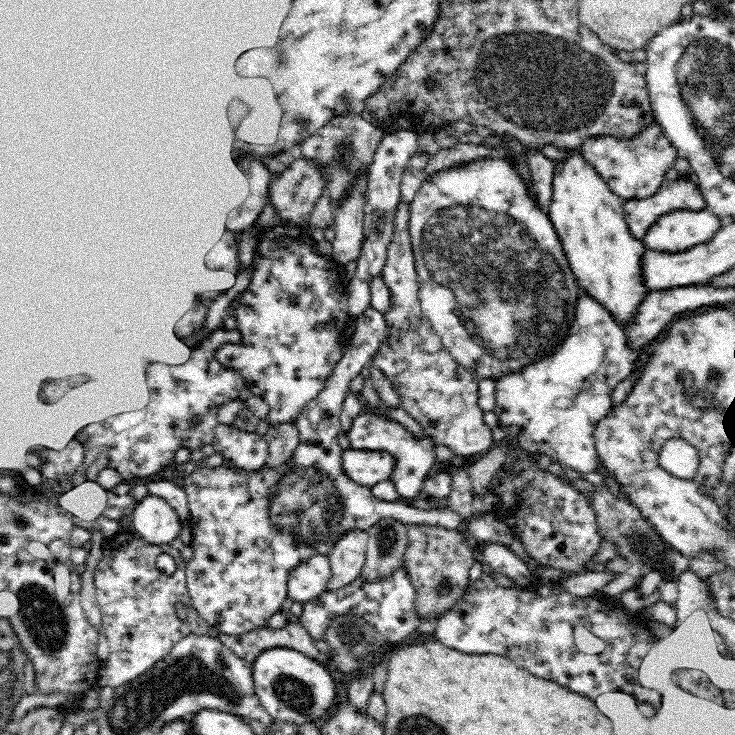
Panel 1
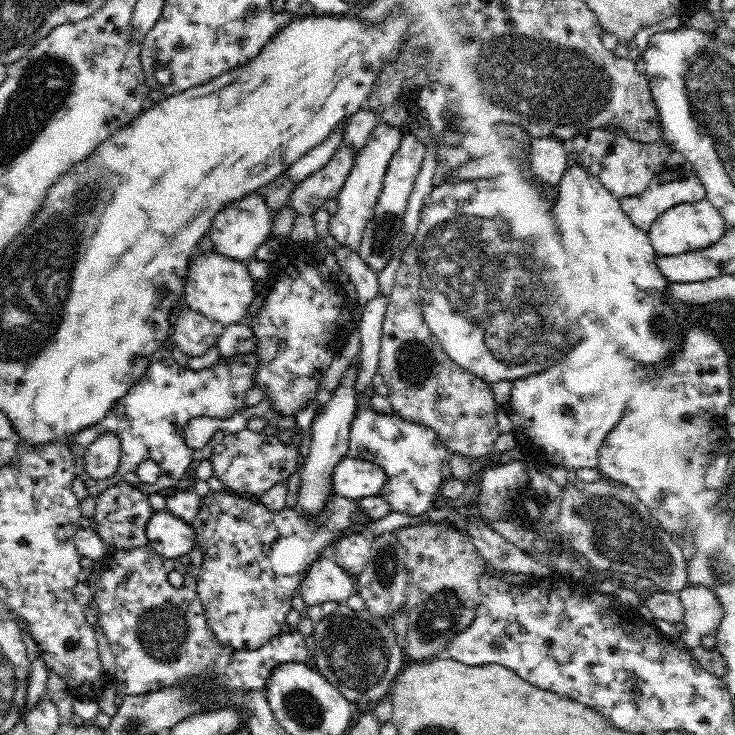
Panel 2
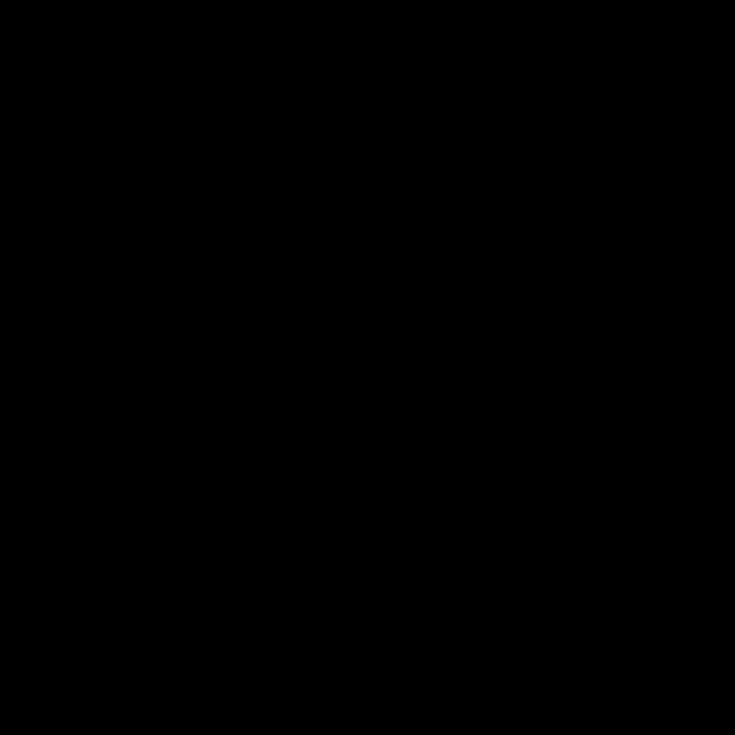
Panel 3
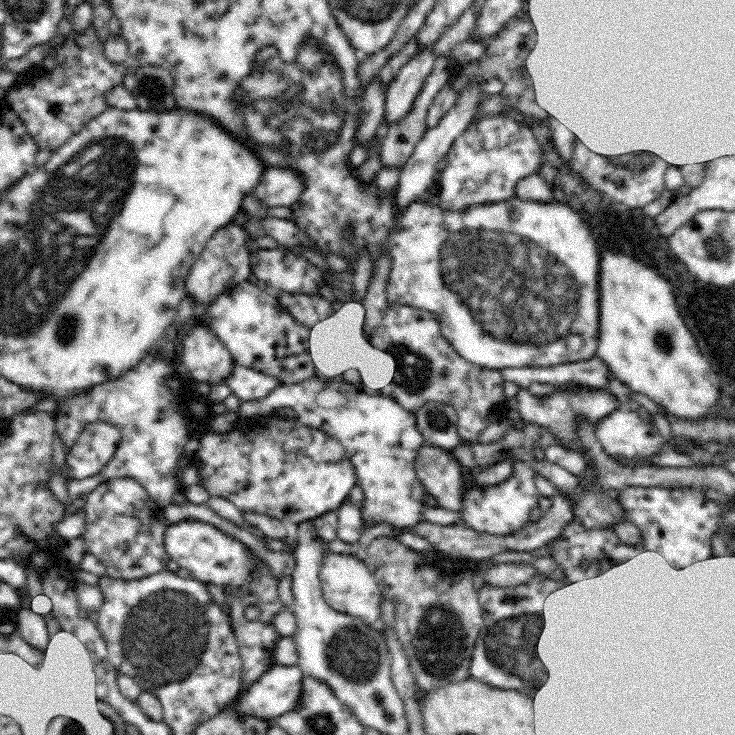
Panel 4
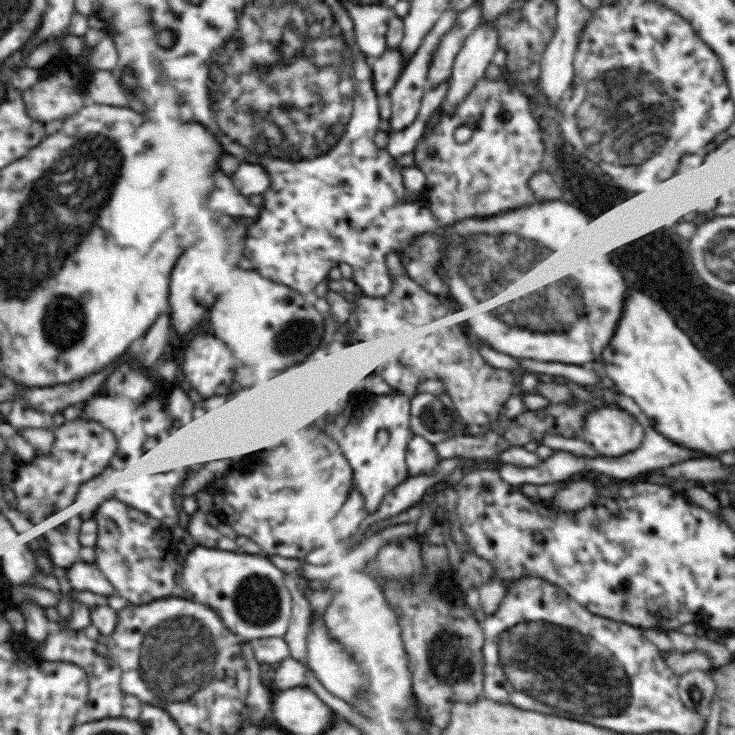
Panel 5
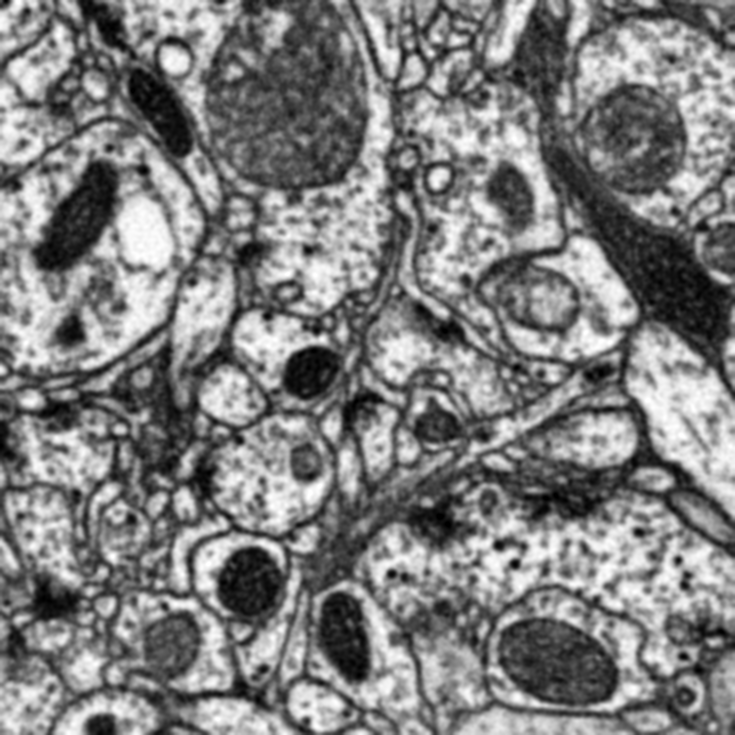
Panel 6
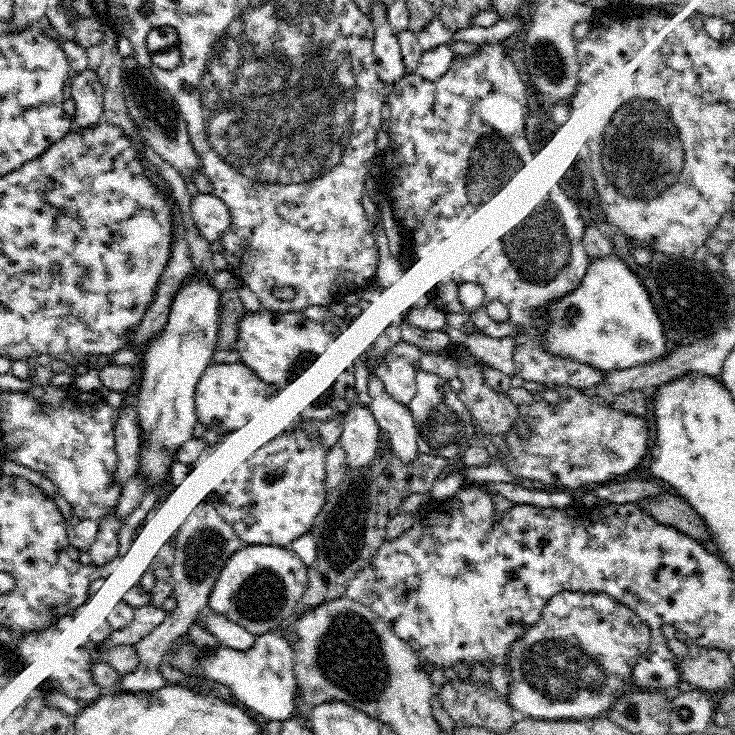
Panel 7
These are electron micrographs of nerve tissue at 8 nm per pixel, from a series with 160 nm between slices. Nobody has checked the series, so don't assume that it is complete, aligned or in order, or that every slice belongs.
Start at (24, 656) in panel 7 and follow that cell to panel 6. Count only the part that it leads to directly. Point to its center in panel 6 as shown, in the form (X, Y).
(82, 656)

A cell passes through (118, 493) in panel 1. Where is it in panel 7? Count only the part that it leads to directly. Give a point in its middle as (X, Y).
(105, 550)

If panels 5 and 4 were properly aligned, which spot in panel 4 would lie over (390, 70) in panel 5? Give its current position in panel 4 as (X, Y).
(397, 86)

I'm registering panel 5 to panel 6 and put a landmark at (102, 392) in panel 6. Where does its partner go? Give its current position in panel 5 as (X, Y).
(101, 394)

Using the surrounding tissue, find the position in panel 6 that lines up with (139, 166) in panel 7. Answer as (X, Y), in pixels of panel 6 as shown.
(145, 172)

